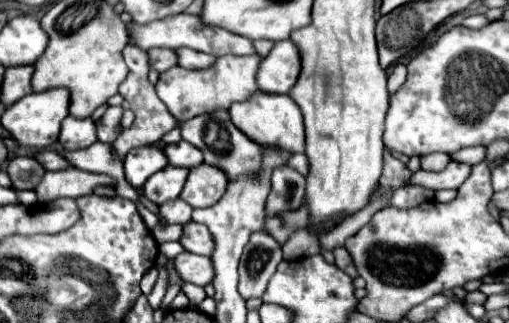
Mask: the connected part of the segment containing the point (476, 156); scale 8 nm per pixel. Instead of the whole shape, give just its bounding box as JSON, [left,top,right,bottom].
[451,146,486,165]

